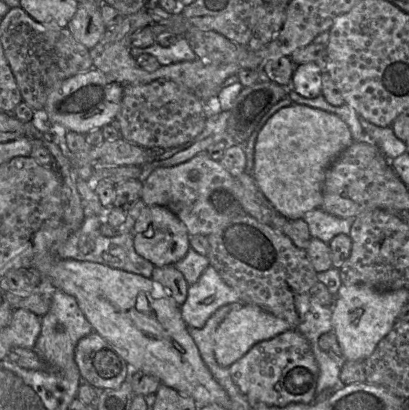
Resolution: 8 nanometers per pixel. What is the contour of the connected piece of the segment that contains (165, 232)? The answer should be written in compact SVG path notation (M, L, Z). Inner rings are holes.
M147 206L135 220L132 234L137 254L155 267L174 265L184 258L190 248L187 227L174 213L162 206Z

